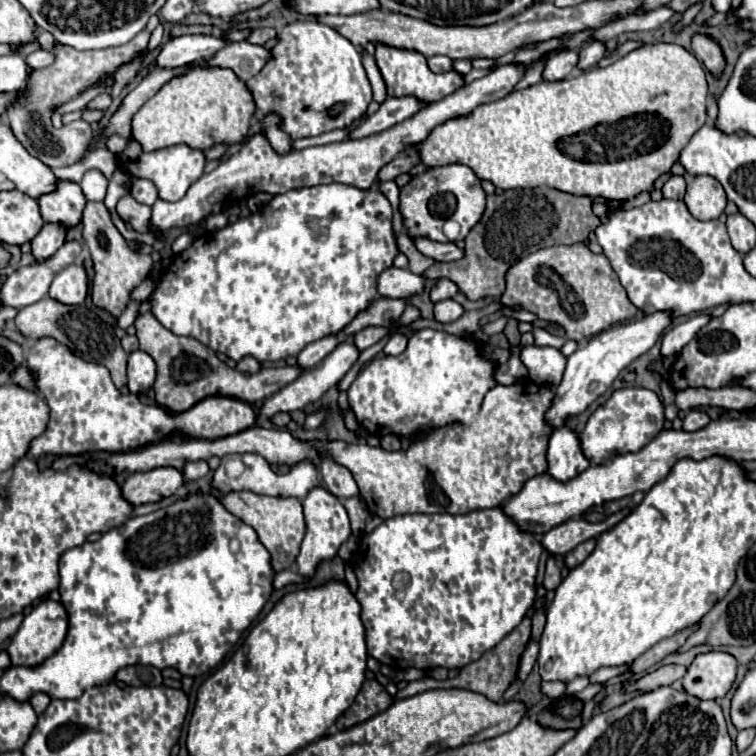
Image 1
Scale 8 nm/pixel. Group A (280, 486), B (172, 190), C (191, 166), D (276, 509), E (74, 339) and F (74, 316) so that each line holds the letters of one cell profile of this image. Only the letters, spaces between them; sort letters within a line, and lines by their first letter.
A
B C
D
E F

